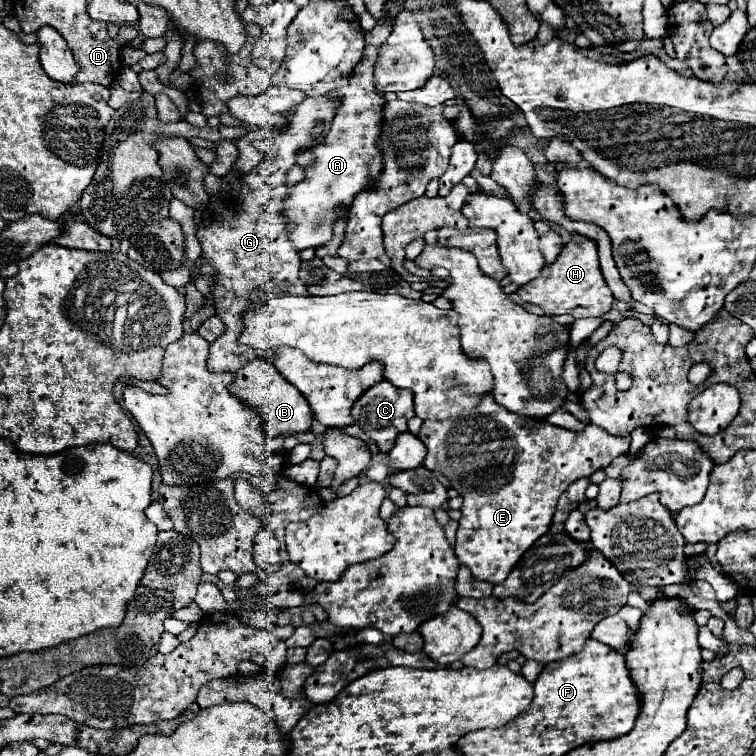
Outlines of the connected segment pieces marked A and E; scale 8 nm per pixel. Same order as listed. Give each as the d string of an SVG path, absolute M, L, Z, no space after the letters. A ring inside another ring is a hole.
M376 22L372 32L366 32L364 60L352 72L346 88L336 90L340 106L336 118L330 122L330 130L310 148L314 162L304 168L304 178L290 186L290 194L284 198L284 216L288 218L290 242L296 250L318 248L331 240L333 227L339 216L346 215L354 196L368 190L384 170L384 154L380 154L380 124L384 116L384 96L374 88L372 70L380 44L388 38L392 24Z
M486 396L464 418L450 420L426 420L418 432L418 438L426 444L428 454L424 466L444 474L452 488L462 496L462 518L456 534L454 554L470 568L476 580L500 584L510 574L520 556L548 532L560 494L570 482L580 476L590 476L598 468L606 468L616 456L628 454L630 436L612 436L604 428L588 424L584 432L576 434L560 426L552 426L546 420L524 418L500 406L492 396Z

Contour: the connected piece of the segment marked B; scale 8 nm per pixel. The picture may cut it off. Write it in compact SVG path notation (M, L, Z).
M256 358L248 362L244 368L240 368L236 372L234 382L230 384L230 392L240 400L248 400L250 406L262 412L264 432L268 436L290 436L310 430L312 412L306 398L276 370L276 366L268 358Z

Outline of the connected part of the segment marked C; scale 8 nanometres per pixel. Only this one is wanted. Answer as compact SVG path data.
M388 380L368 388L352 406L354 424L364 430L380 448L380 452L390 452L394 440L400 432L408 432L408 420L414 416L414 398L410 390L402 390L392 386Z

